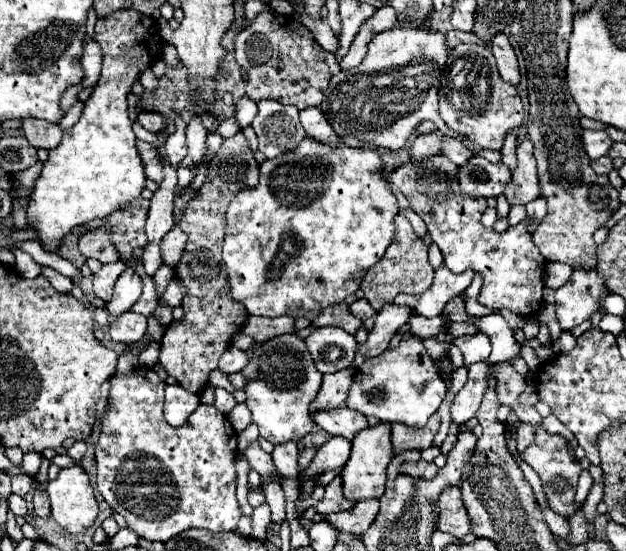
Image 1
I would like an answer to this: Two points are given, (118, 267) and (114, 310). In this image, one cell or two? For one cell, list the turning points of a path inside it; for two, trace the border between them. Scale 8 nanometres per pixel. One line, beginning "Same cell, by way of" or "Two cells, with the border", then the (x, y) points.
Two cells, with the border (107, 304), (112, 300), (113, 288), (116, 284), (117, 278), (120, 277), (122, 271), (124, 271), (124, 269), (126, 269), (126, 267), (129, 264)

